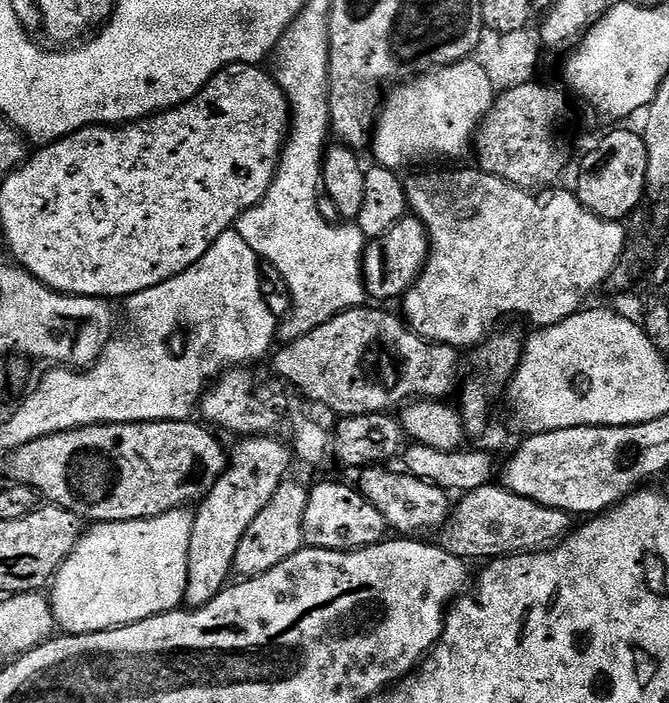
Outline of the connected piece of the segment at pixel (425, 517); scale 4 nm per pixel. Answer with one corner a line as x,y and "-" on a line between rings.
369,466
359,469
358,487
382,514
389,529
396,534
424,534
427,528
440,530
447,525
448,517
451,516
454,507
449,493
439,488
436,484
431,484
429,480
423,480
417,476
412,476
407,470
395,472
392,466

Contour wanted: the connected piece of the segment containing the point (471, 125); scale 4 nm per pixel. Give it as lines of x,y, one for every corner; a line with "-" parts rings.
469,58
460,60
457,64
451,64
448,68
437,68
422,76
417,76
411,82
403,86
396,86
392,92
383,97
382,107
376,117
376,126
370,141
370,153
372,152
379,167
395,172
402,171
416,162
422,164
430,160
444,158
458,158
471,149
476,129
487,116
494,103
494,89
478,62

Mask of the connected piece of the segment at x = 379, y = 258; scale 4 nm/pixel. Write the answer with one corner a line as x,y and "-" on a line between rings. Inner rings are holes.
406,214
386,234
364,246
364,291
376,300
399,301
420,276
428,260
428,232
414,215

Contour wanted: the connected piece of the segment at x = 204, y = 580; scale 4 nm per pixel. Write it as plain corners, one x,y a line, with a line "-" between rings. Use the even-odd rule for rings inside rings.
275,435
250,436
241,439
235,448
231,449
230,459
224,465
224,472
214,482
214,486
199,501
192,517
192,533
190,534
190,554
188,555
188,577
184,591
184,604
189,609
201,608
212,601
219,592
224,591
229,583
228,575
234,572
238,542
242,542
242,534
250,527
250,522
258,518
259,512
274,498
274,490
285,483
288,467
294,464
294,456
289,445
280,440
275,440

